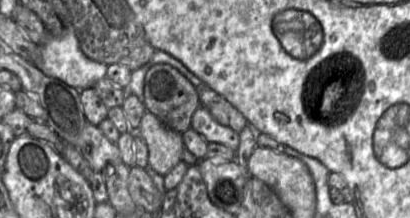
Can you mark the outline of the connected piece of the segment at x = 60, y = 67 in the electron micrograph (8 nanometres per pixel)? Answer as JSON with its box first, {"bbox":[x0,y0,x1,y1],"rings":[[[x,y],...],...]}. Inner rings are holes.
{"bbox":[33,22,108,91],"rings":[[[71,22],[65,24],[63,32],[60,35],[52,36],[48,34],[46,42],[43,45],[39,45],[39,47],[40,54],[38,54],[33,65],[46,76],[59,79],[78,91],[93,88],[99,80],[107,77],[108,66],[92,61],[81,50],[79,40]]]}

